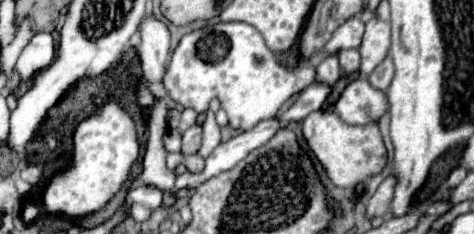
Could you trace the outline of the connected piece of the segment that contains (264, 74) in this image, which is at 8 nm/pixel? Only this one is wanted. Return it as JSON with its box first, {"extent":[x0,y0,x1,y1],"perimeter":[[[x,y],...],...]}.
{"extent":[162,23,316,131],"perimeter":[[[216,23],[186,33],[172,51],[162,77],[172,101],[200,115],[208,111],[212,99],[218,99],[227,113],[229,126],[242,131],[274,117],[292,95],[306,89],[314,79],[316,69],[310,63],[296,69],[282,67],[264,45],[262,35],[248,23]]]}

